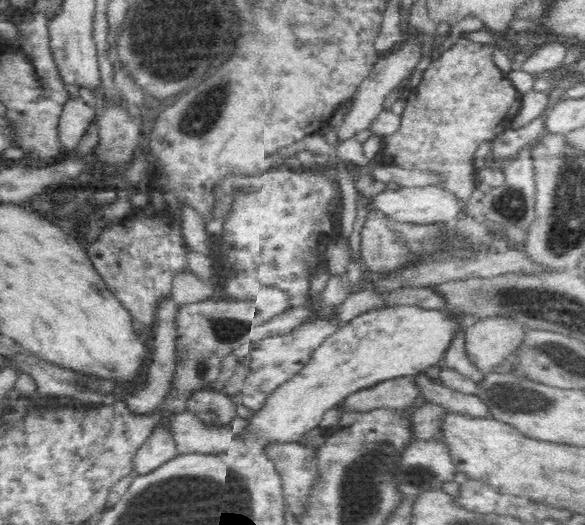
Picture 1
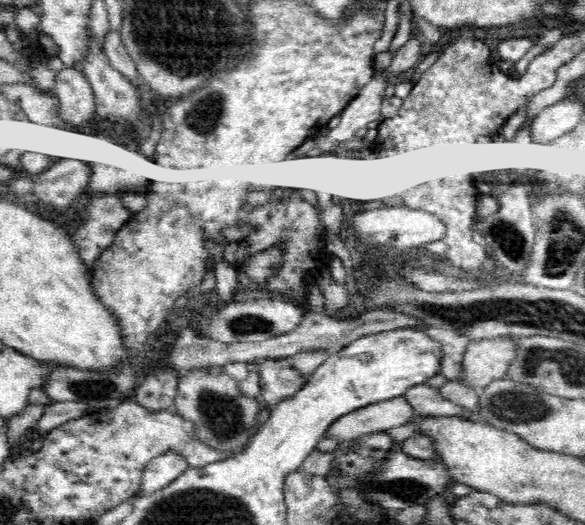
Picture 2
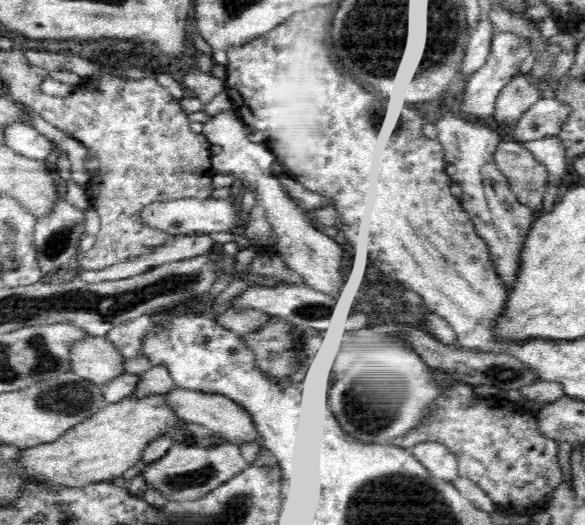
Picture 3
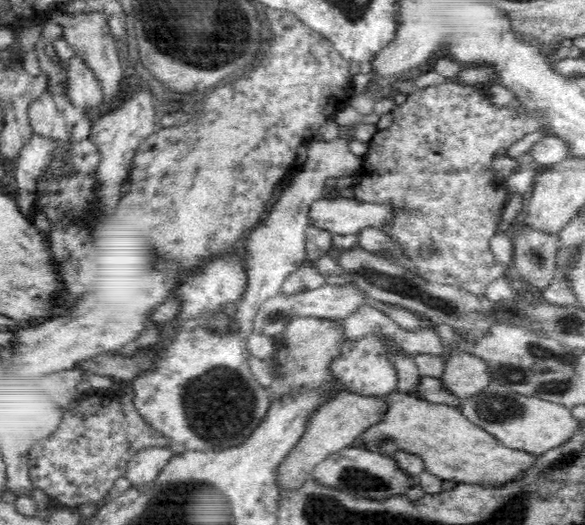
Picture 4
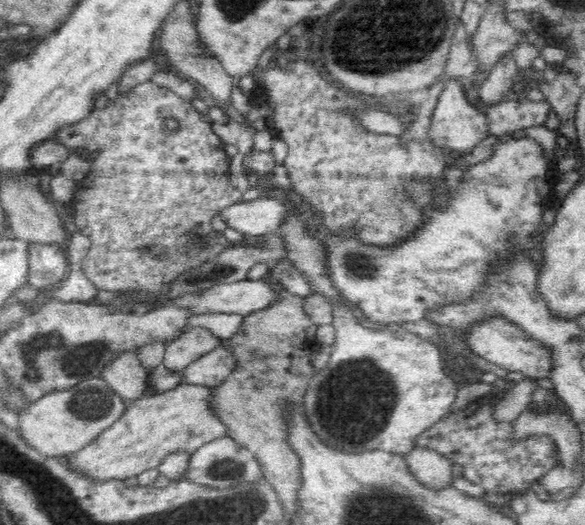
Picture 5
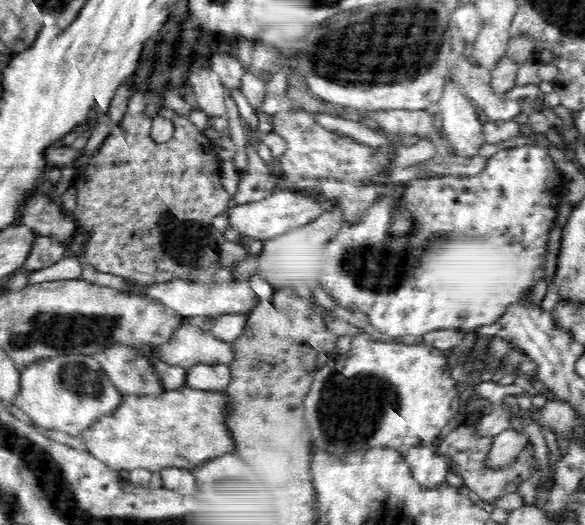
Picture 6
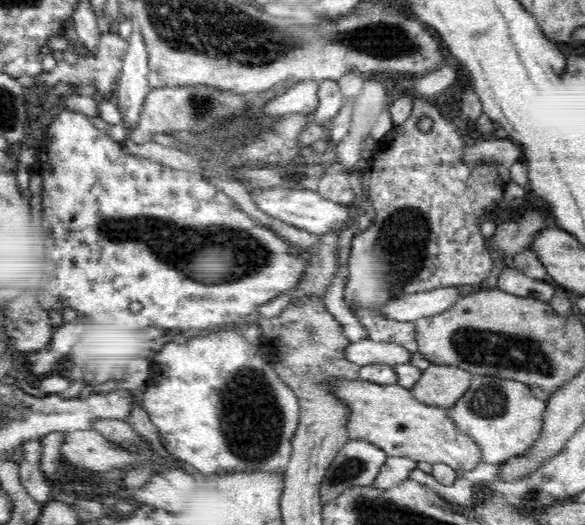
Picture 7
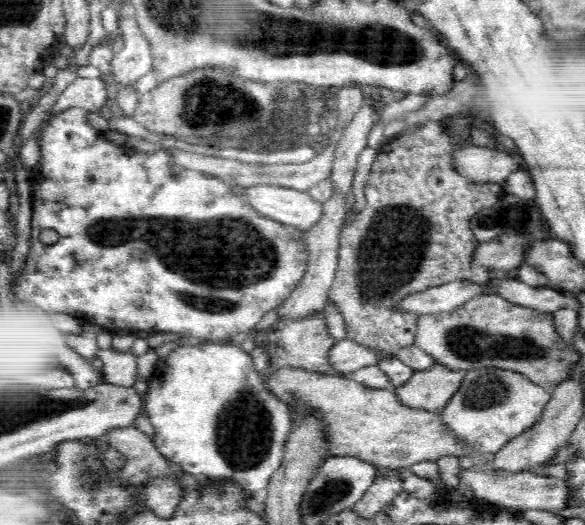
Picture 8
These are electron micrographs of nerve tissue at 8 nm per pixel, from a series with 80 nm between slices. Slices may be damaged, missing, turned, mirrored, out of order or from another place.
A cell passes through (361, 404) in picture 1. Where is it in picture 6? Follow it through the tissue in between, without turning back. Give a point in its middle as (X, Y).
(275, 360)

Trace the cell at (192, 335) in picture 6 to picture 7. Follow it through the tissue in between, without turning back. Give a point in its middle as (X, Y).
(364, 352)

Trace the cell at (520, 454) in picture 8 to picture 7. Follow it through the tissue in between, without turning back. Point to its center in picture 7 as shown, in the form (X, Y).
(567, 409)

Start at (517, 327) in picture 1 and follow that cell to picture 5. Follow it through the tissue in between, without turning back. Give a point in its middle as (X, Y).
(125, 375)

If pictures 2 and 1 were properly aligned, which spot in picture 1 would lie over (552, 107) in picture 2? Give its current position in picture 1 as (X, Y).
(561, 109)

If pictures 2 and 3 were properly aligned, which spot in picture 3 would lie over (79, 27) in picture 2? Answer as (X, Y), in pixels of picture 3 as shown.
(513, 40)

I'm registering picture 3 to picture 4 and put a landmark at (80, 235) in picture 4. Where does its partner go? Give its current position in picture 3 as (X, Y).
(502, 231)

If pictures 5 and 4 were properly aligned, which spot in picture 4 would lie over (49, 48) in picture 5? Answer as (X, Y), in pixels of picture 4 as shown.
(548, 58)

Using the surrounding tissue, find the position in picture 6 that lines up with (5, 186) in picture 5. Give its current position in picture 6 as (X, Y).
(10, 180)

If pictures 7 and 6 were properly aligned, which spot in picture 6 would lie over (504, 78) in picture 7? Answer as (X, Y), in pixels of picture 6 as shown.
(66, 85)

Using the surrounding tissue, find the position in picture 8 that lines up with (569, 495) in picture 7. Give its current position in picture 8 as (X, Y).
(579, 472)

